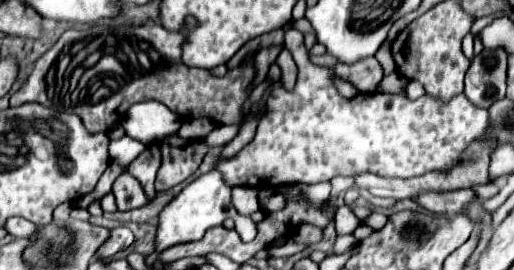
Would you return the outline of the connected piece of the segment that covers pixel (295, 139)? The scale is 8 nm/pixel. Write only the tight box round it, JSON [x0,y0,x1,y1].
[217,29,497,189]

